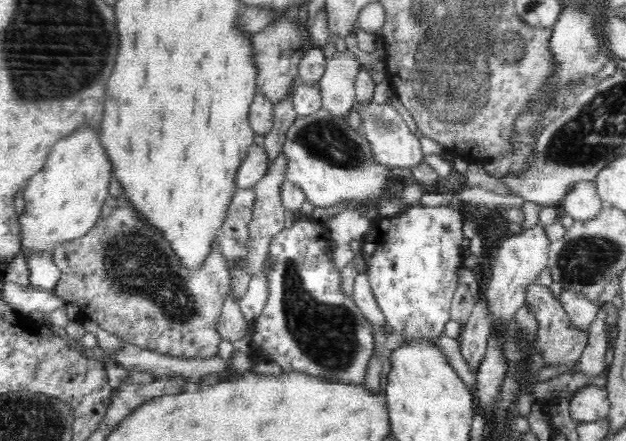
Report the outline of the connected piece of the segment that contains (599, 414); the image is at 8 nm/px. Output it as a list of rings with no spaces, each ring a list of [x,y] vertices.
[[[584,385],[568,402],[568,414],[574,424],[596,422],[609,416],[609,398],[602,387]]]

